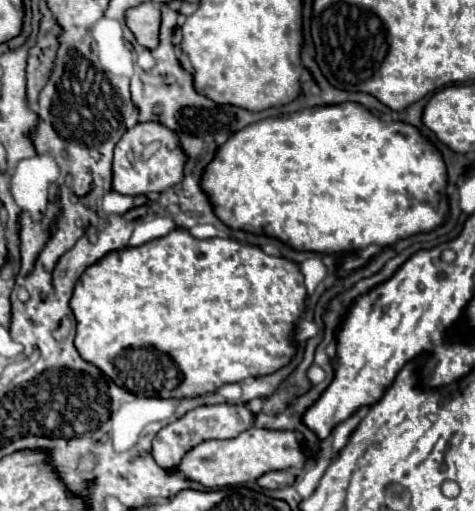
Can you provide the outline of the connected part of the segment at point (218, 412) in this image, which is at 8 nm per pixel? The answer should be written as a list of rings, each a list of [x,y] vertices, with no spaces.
[[[202,405],[196,407],[192,411],[188,411],[186,415],[182,415],[180,419],[176,419],[174,423],[168,423],[166,427],[162,427],[154,441],[152,441],[152,455],[154,461],[162,467],[162,469],[176,469],[178,461],[198,443],[206,441],[206,439],[232,439],[236,435],[240,435],[242,431],[246,431],[248,427],[254,425],[254,413],[246,407],[246,405]]]

